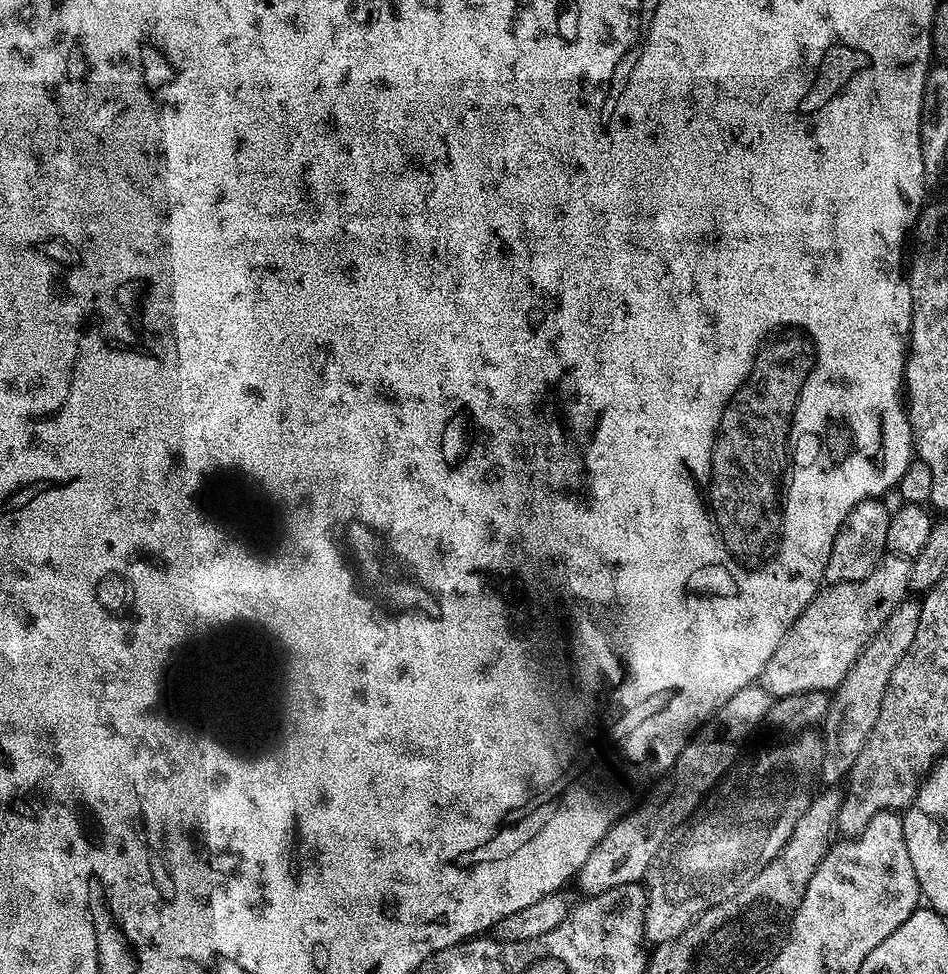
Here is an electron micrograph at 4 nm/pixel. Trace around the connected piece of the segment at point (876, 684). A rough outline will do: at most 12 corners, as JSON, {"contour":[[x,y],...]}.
{"contour":[[905,598],[831,693],[822,721],[825,785],[870,738],[894,666],[914,642]]}

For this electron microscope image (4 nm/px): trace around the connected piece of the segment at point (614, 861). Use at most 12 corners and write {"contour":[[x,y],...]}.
{"contour":[[746,686],[693,734],[578,873],[585,897],[647,877],[728,775],[773,697]]}

